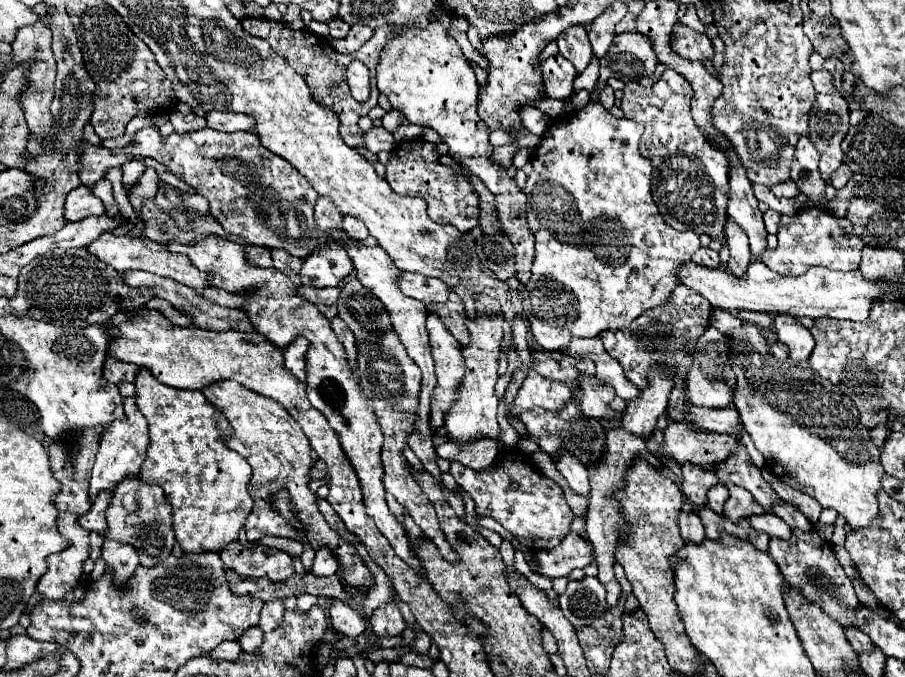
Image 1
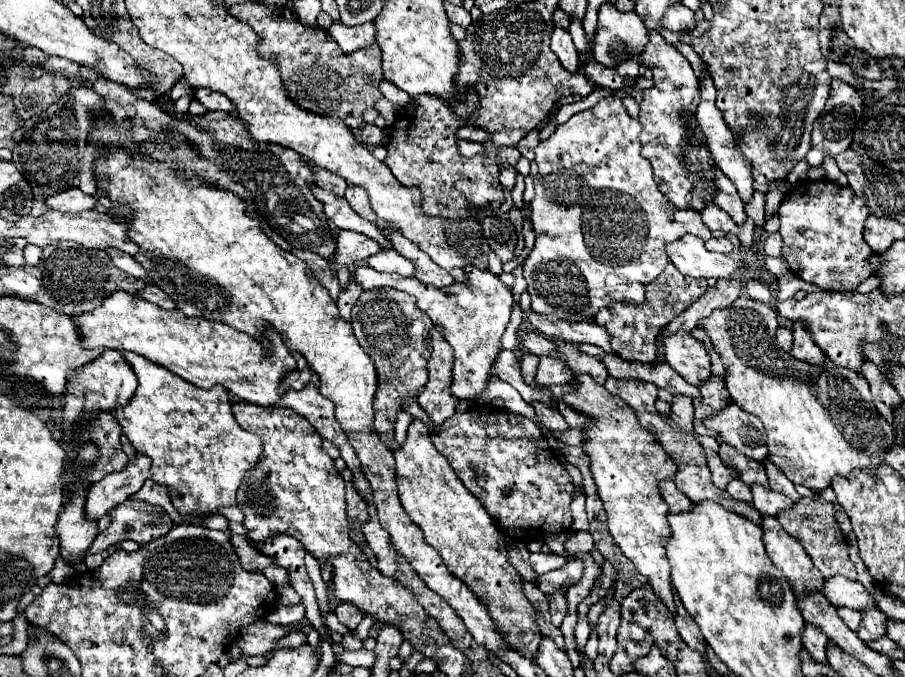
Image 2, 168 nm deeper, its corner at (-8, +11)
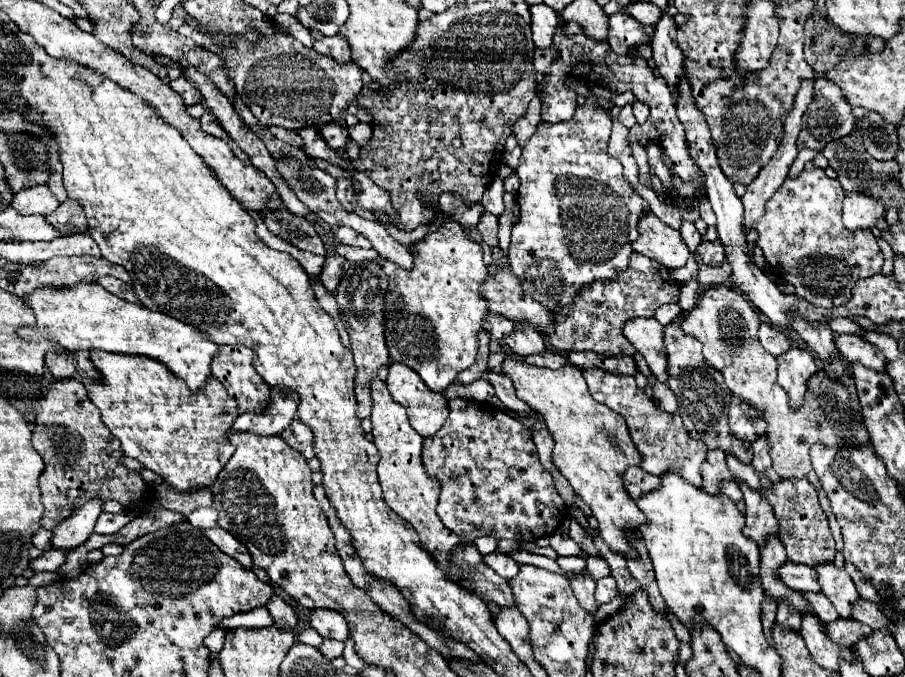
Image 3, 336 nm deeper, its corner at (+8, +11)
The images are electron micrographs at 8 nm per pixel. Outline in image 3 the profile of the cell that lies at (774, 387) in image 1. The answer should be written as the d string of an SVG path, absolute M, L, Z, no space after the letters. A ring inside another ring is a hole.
M724 284L706 288L704 296L700 296L694 310L682 322L682 330L704 344L706 362L724 374L724 382L732 394L758 410L764 410L764 420L768 424L766 432L772 444L772 468L782 478L804 478L812 470L812 444L820 442L830 448L868 444L868 432L850 408L850 394L846 386L832 382L822 370L808 380L804 406L796 412L788 406L788 394L776 384L776 358L758 342L758 326L760 316L752 304L740 292L724 288Z

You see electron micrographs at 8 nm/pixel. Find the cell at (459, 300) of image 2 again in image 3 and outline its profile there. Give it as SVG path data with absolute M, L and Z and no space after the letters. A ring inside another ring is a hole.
M444 218L438 230L428 232L422 240L414 242L408 250L414 256L412 270L396 268L396 264L392 264L390 260L384 260L382 264L382 270L390 278L384 296L384 314L386 314L384 336L386 336L390 360L414 368L430 390L444 392L444 388L452 384L458 372L474 364L478 352L478 330L488 312L488 302L478 296L478 288L488 276L488 268L482 262L484 252L482 246L476 240L472 240L462 230L462 226L452 218Z

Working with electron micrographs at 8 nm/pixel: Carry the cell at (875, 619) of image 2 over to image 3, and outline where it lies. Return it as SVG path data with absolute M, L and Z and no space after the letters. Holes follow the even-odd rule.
M816 564L818 580L822 592L832 600L836 610L840 612L842 618L852 618L850 610L854 600L858 598L858 592L854 588L852 578L846 574L846 570L836 568L836 564Z

